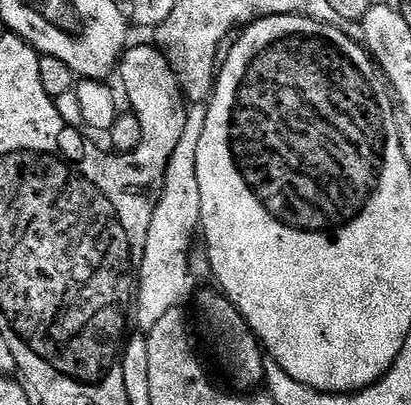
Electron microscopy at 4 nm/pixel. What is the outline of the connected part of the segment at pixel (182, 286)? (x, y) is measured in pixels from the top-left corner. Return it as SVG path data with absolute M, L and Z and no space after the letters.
M194 104L187 109L184 136L176 144L166 169L166 183L162 185L162 195L156 200L152 224L148 228L148 244L144 248L142 270L138 274L136 287L136 326L148 332L179 305L190 286L190 260L194 234L199 233L202 213L200 212L200 184L196 172L196 148L200 148L200 136L204 133L206 106Z

